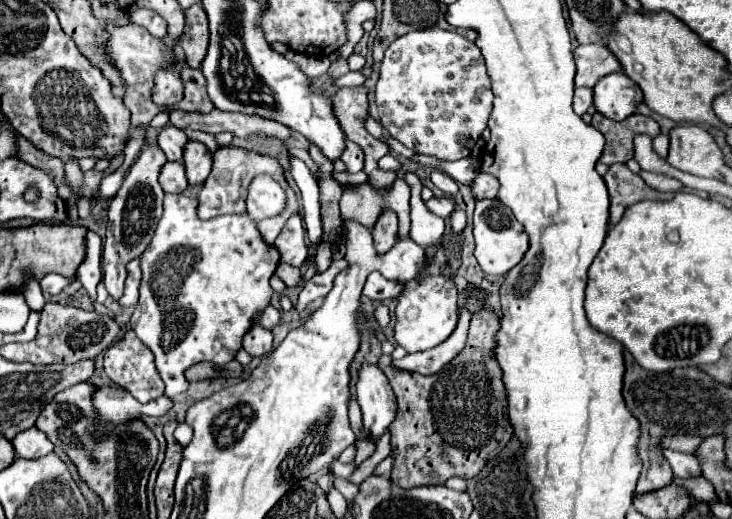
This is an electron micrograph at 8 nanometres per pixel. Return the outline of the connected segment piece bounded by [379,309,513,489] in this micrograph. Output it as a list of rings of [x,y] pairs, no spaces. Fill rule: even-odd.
[[[487,309],[475,313],[467,331],[467,345],[451,363],[447,363],[439,373],[423,377],[415,373],[399,373],[391,369],[391,357],[381,355],[379,369],[387,375],[395,397],[397,397],[397,417],[391,423],[391,457],[395,459],[391,481],[401,489],[413,489],[423,485],[441,485],[449,477],[457,475],[463,479],[473,479],[491,457],[513,435],[513,427],[507,419],[507,397],[503,385],[503,371],[495,359],[495,333],[499,331],[499,317],[487,313]]]

